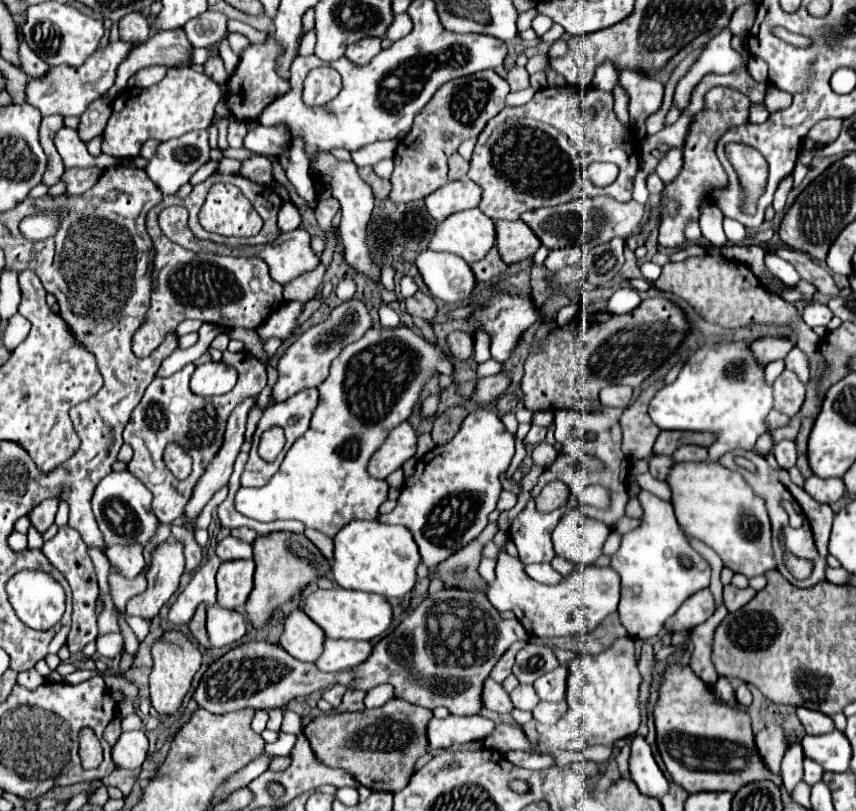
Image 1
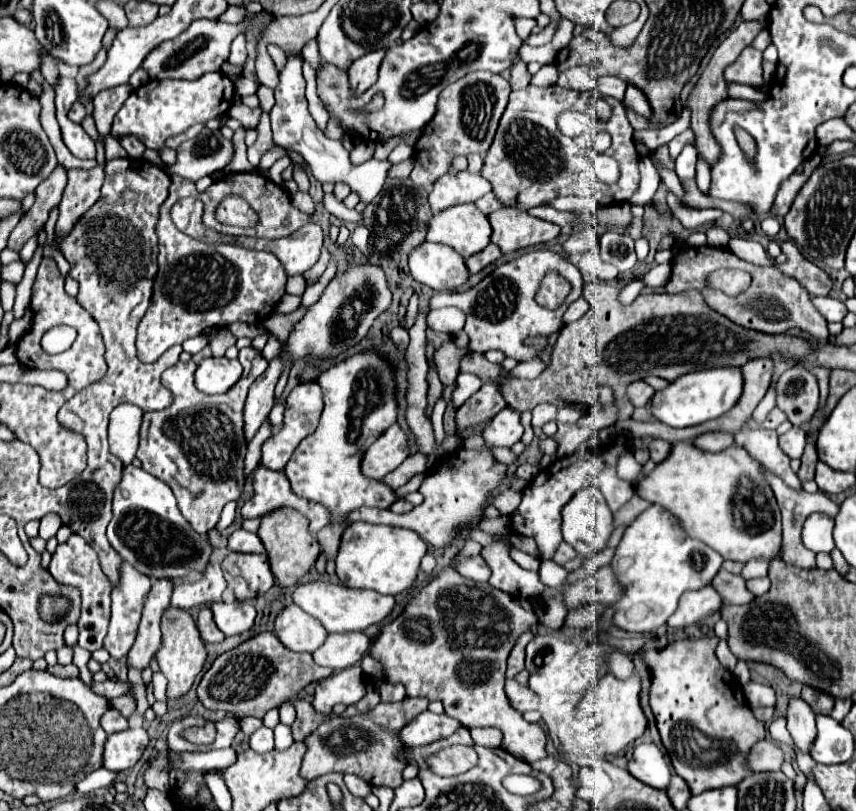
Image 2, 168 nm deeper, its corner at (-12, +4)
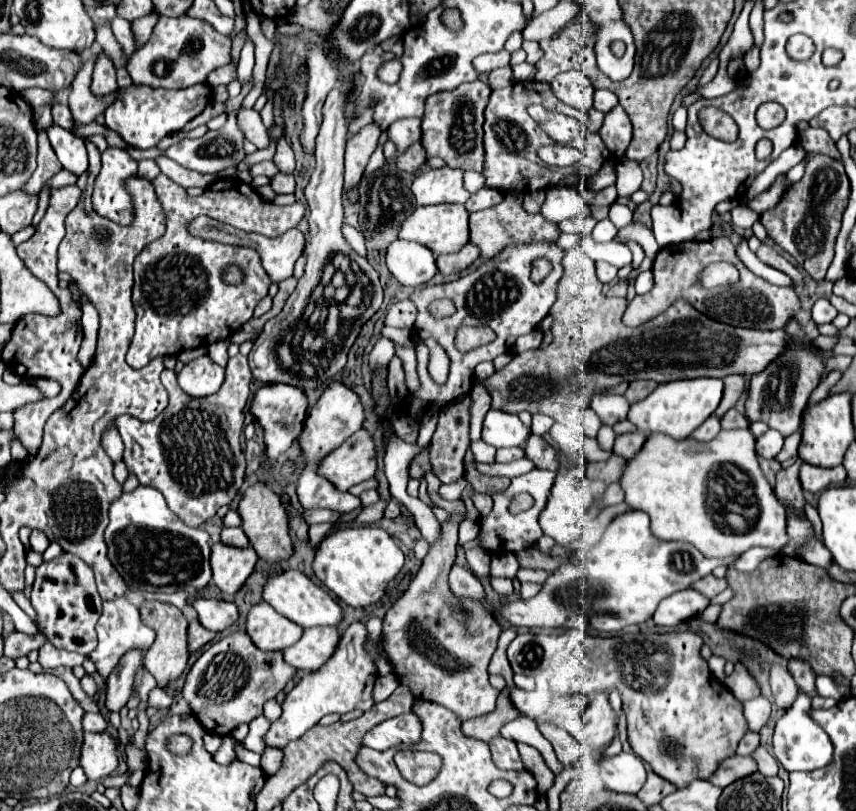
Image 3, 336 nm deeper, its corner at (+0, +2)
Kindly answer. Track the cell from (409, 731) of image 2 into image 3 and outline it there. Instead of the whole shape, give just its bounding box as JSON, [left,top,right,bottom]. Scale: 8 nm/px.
[362,713,422,751]

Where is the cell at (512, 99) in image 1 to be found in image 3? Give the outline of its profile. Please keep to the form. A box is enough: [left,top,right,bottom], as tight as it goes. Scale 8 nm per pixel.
[522,41,542,65]

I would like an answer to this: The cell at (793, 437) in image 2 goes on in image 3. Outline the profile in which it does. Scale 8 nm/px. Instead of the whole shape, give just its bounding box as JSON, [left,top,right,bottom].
[756,429,784,459]

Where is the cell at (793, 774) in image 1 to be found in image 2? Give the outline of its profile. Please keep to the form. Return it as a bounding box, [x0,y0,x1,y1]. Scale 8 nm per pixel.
[786,697,816,753]

